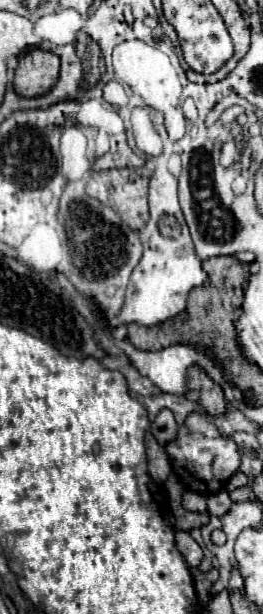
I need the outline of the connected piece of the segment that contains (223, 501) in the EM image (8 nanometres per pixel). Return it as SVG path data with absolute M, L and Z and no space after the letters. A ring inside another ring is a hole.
M227 490L211 494L207 499L208 512L218 517L225 515L229 511L231 504L232 501Z

